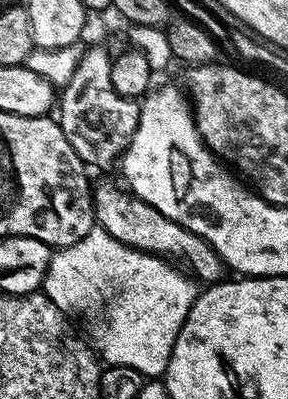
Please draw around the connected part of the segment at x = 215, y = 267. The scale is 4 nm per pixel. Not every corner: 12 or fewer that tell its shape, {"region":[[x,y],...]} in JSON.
{"region":[[95,182],[97,226],[217,283],[223,261],[125,186]]}

